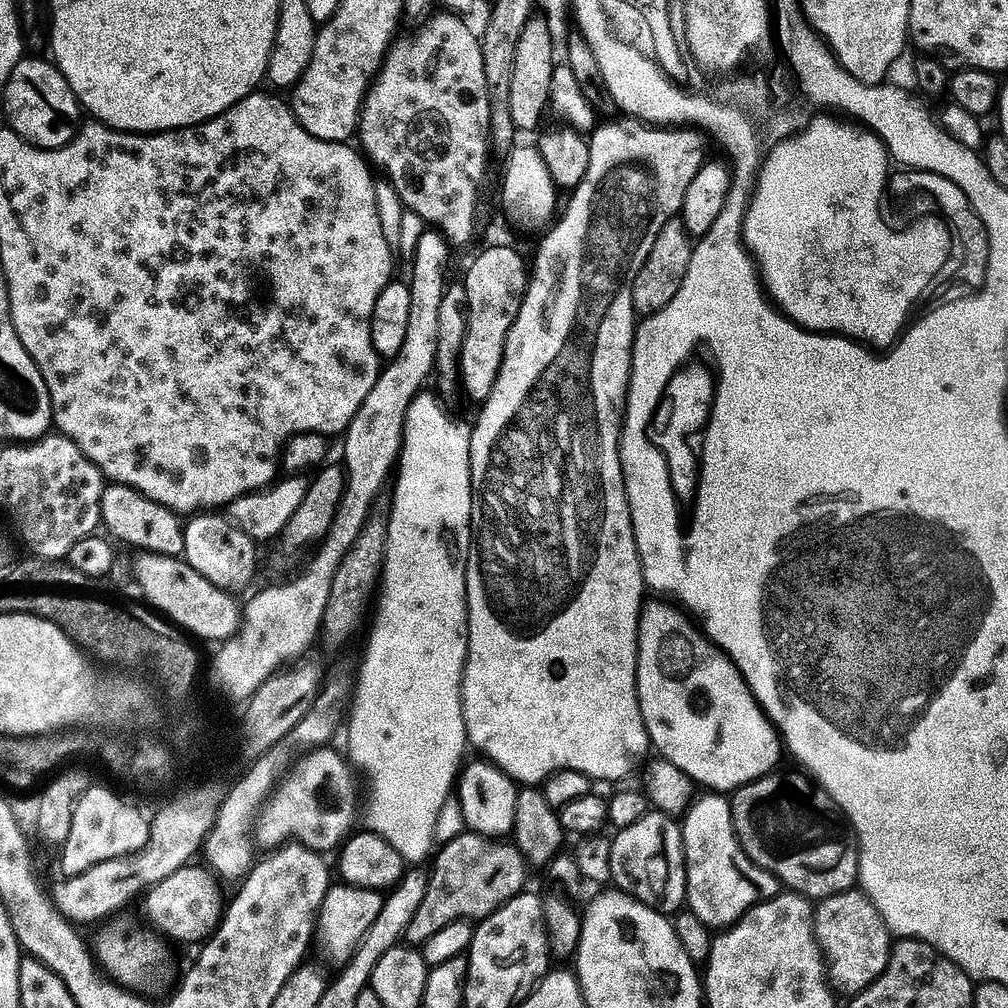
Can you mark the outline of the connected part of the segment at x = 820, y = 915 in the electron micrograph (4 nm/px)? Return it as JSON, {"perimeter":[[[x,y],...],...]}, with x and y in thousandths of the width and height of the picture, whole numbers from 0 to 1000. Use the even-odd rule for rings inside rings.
{"perimeter":[[[856,884],[836,885],[809,898],[810,933],[817,944],[821,974],[830,985],[844,990],[859,982],[879,962],[887,939],[886,926],[881,924],[877,908]]]}

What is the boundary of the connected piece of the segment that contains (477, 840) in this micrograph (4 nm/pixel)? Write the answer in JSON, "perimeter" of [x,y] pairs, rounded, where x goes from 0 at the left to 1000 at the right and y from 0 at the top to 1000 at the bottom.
{"perimeter":[[[463,823],[450,834],[439,838],[432,846],[432,853],[433,859],[427,863],[428,873],[427,879],[423,883],[423,892],[419,894],[419,899],[415,899],[415,907],[411,907],[411,915],[407,915],[405,920],[403,933],[409,938],[422,938],[427,931],[431,931],[431,927],[435,927],[435,923],[455,913],[465,915],[480,913],[486,907],[490,907],[499,897],[506,895],[523,882],[520,880],[524,877],[525,855],[511,836],[500,831],[488,832]]]}

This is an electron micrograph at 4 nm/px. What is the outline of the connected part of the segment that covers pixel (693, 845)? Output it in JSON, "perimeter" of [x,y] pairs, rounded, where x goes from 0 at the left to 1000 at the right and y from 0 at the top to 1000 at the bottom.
{"perimeter":[[[698,788],[688,793],[677,813],[679,850],[683,852],[682,900],[707,923],[725,921],[739,907],[775,888],[776,878],[768,867],[756,863],[736,843],[726,818],[726,800],[718,788]]]}

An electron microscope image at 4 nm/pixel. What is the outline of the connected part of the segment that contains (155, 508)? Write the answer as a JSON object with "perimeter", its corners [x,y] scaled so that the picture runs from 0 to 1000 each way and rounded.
{"perimeter":[[[108,479],[104,483],[99,514],[102,523],[107,523],[106,531],[112,537],[129,540],[138,549],[152,548],[158,552],[176,554],[183,551],[183,520],[180,513],[129,482]]]}

